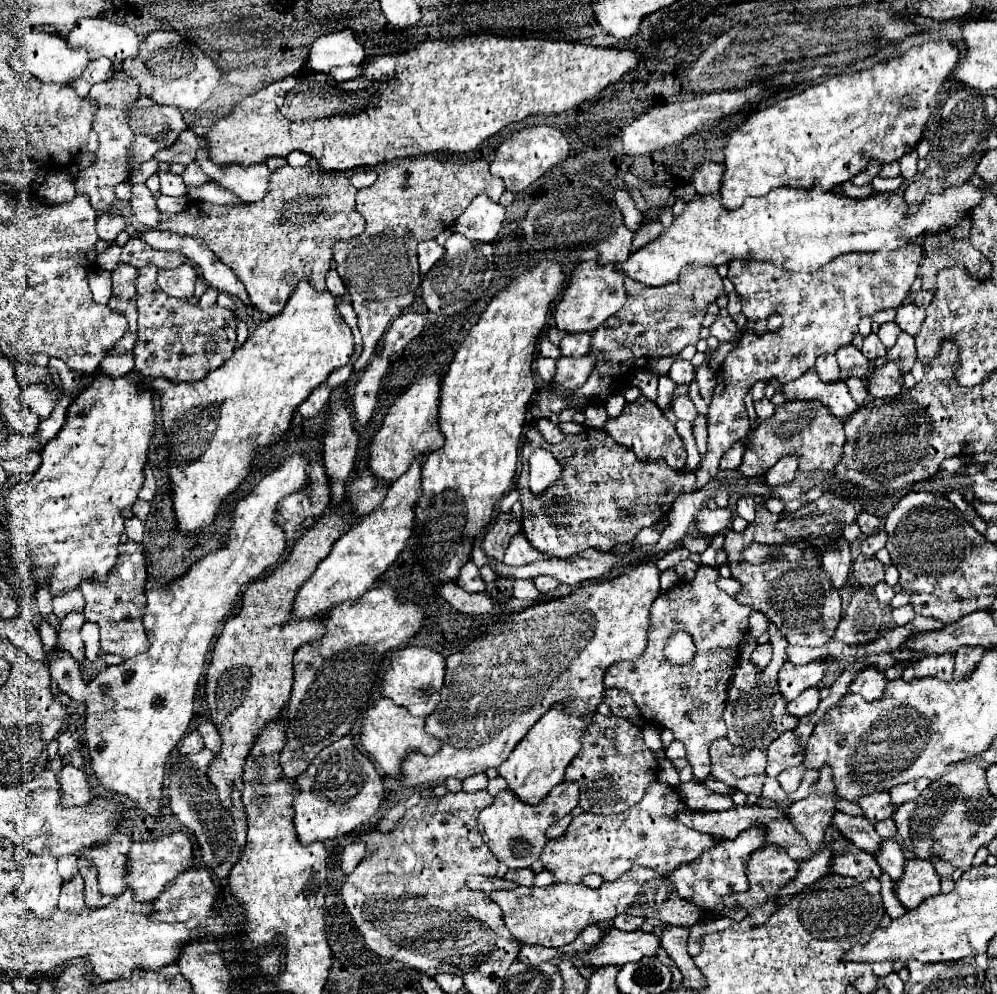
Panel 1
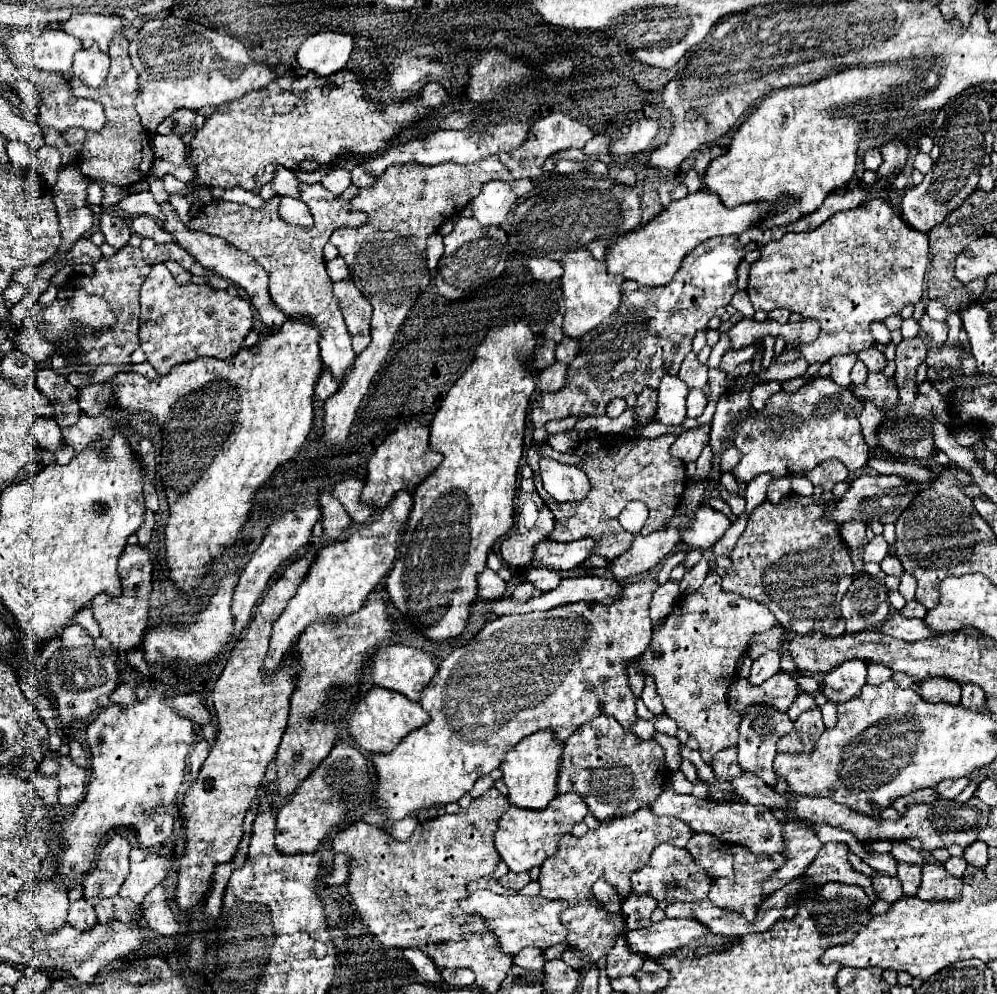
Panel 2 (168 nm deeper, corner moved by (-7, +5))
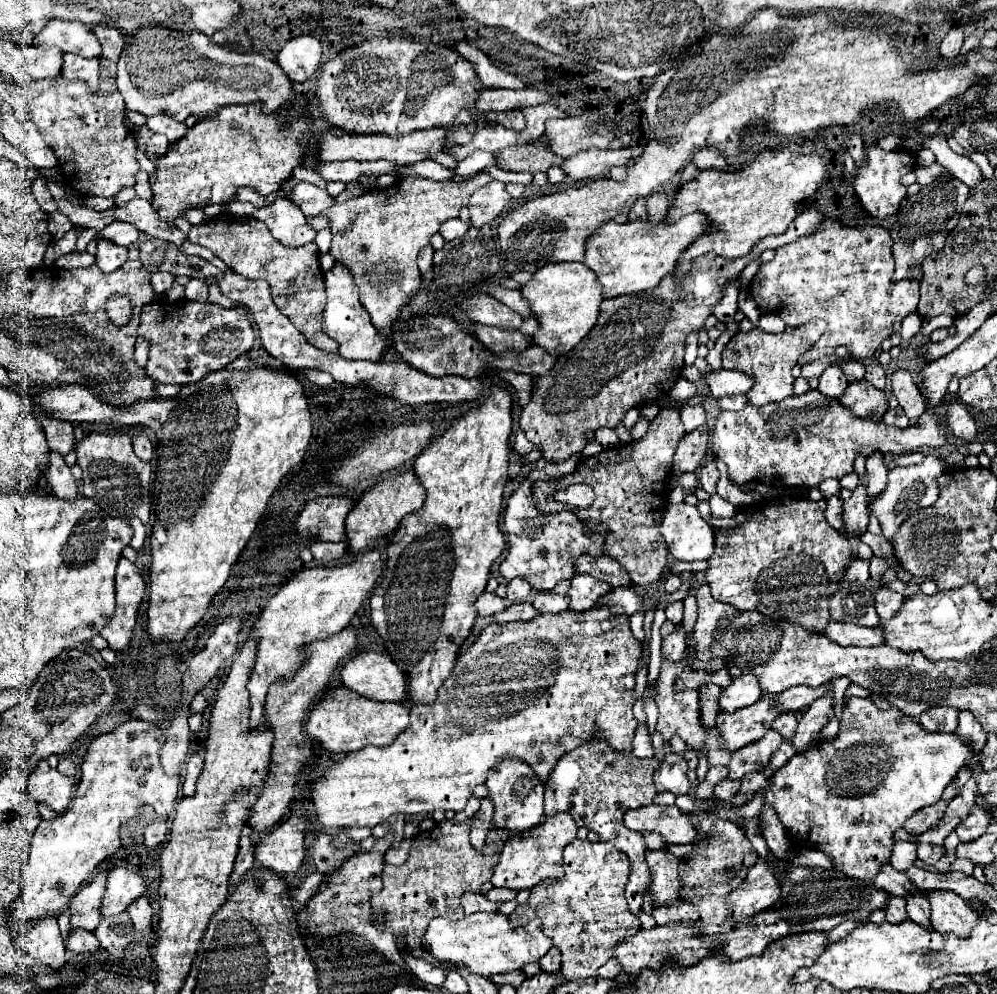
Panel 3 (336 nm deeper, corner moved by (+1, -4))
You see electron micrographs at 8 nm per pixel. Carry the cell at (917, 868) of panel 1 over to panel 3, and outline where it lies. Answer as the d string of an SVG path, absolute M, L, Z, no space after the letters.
M929 891L931 923L939 933L955 933L957 937L969 937L977 923L977 913L951 891Z

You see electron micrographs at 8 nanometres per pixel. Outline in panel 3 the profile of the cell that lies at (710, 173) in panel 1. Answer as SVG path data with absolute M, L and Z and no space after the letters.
M699 149L695 153L693 163L699 169L717 169L717 171L733 171L733 167L727 163L727 159L717 149Z

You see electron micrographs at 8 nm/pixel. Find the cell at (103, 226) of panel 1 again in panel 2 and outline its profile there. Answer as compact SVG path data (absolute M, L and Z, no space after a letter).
M103 212L101 214L101 220L99 220L99 228L101 232L105 234L105 240L107 244L111 244L113 248L123 248L129 238L131 238L131 228L127 224L125 218L121 216L115 216L115 214L109 214L109 212Z

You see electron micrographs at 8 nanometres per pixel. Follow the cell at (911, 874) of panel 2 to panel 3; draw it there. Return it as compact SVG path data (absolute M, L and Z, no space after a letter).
M913 895L913 897L907 897L907 915L911 921L923 925L925 929L931 929L931 907L929 907L929 901L925 895Z

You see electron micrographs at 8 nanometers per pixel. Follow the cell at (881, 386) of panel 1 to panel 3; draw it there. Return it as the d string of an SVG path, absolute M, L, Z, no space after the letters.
M865 379L849 383L845 393L839 397L839 403L851 409L855 417L871 421L881 421L889 407L885 393L875 389L873 385L867 385Z

